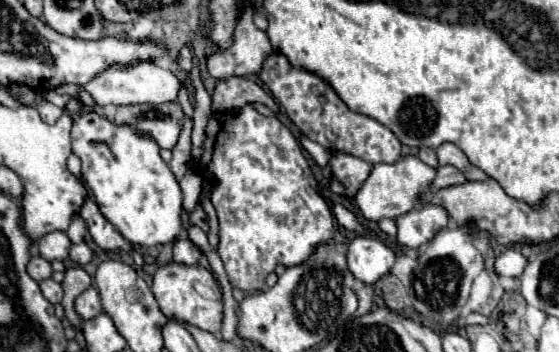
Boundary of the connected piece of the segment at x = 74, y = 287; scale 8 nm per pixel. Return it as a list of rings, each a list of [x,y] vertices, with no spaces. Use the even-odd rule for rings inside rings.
[[[68,268],[66,270],[66,278],[62,280],[62,288],[64,288],[64,298],[62,298],[62,306],[66,312],[66,318],[72,322],[72,326],[80,326],[80,316],[74,310],[74,300],[78,294],[82,294],[86,288],[90,288],[92,278],[80,268]]]

